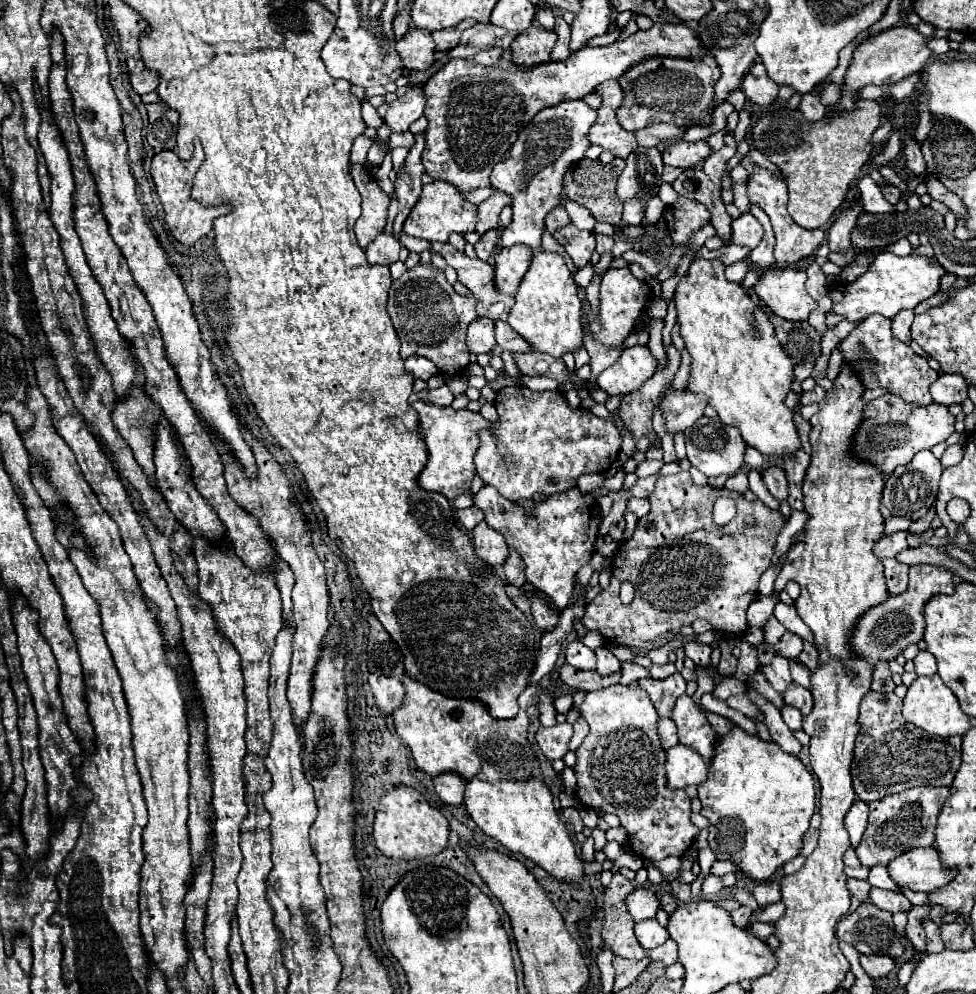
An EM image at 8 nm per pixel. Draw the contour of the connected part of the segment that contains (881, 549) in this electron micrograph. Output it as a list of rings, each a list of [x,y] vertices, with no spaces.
[[[896,532],[892,536],[882,536],[876,544],[874,544],[874,556],[878,560],[886,560],[886,558],[896,558],[900,552],[908,550],[908,542],[906,542],[906,532]]]

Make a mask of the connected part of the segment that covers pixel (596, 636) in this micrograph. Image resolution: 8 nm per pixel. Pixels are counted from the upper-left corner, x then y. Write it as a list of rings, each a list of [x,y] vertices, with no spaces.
[[[590,630],[590,632],[586,632],[584,636],[582,636],[582,640],[580,640],[582,644],[586,644],[590,650],[596,650],[598,646],[602,648],[602,646],[606,646],[608,642],[604,640],[604,636],[600,636],[600,632],[596,632],[596,630]]]

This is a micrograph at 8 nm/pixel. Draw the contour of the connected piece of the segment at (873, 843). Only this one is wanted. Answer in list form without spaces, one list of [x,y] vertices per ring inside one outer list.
[[[920,786],[910,788],[892,796],[884,796],[876,802],[870,802],[870,818],[868,828],[860,840],[860,846],[856,848],[856,854],[860,862],[868,868],[882,864],[886,866],[890,860],[900,856],[902,852],[908,852],[918,846],[932,846],[936,836],[936,822],[938,814],[944,806],[944,802],[950,796],[950,788],[946,786]]]

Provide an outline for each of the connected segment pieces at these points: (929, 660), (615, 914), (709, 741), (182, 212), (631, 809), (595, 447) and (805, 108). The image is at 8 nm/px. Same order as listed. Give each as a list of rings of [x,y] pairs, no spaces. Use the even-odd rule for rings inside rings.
[[[920,650],[920,654],[914,658],[916,664],[916,674],[918,676],[932,676],[936,674],[936,658],[928,654],[926,650]]]
[[[614,874],[612,882],[604,890],[604,944],[622,958],[644,958],[646,950],[638,944],[634,936],[634,922],[624,906],[624,896],[634,890],[634,884],[622,874]]]
[[[688,694],[676,700],[676,706],[672,710],[672,720],[678,726],[678,738],[682,744],[692,746],[706,760],[714,756],[714,744],[718,740],[718,734],[706,722],[704,714],[700,712],[700,708],[692,702]]]
[[[196,148],[194,158],[190,162],[182,162],[172,150],[164,150],[164,152],[156,154],[150,162],[150,174],[152,174],[152,180],[156,184],[156,192],[160,196],[162,208],[166,212],[166,224],[168,224],[172,236],[180,244],[186,244],[186,246],[194,246],[202,236],[206,236],[212,230],[212,220],[216,216],[230,212],[228,206],[202,206],[200,202],[196,202],[190,196],[192,178],[196,174],[196,170],[200,168],[202,160],[204,160],[204,152],[202,152],[202,148]]]
[[[608,686],[598,692],[588,692],[584,702],[580,704],[580,714],[590,726],[590,734],[576,750],[576,798],[596,812],[614,814],[620,818],[622,826],[628,832],[630,848],[648,860],[662,860],[662,856],[682,856],[692,846],[692,836],[698,834],[698,828],[690,821],[691,801],[684,790],[670,788],[666,782],[664,760],[666,752],[660,748],[660,740],[656,734],[656,708],[650,696],[642,688],[628,686]]]
[[[522,384],[506,386],[496,394],[494,400],[498,422],[484,430],[480,448],[474,456],[476,472],[486,484],[498,488],[508,500],[530,500],[534,494],[556,494],[576,486],[578,476],[590,472],[606,472],[618,458],[620,434],[612,420],[594,416],[590,410],[568,406],[562,392],[532,392]]]
[[[816,91],[806,94],[806,96],[802,98],[802,102],[800,102],[798,108],[802,110],[802,114],[804,114],[804,118],[806,118],[808,122],[820,120],[820,118],[824,116],[824,112],[826,112],[826,108],[824,108],[824,106],[820,104],[820,100],[818,100],[818,92]]]

